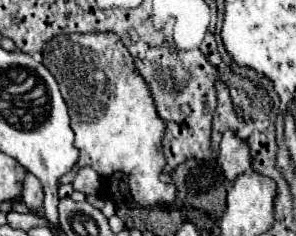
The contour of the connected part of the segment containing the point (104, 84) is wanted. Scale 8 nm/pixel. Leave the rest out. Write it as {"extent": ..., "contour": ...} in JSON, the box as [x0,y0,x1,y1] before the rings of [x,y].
{"extent":[42,32,176,206],"contour":[[[96,32],[96,34],[72,34],[72,36],[56,36],[44,48],[42,64],[54,74],[64,94],[64,100],[70,110],[70,126],[76,134],[76,148],[80,150],[80,158],[76,166],[60,178],[60,184],[72,182],[82,166],[94,168],[100,176],[112,176],[114,172],[128,174],[128,188],[134,200],[140,206],[154,206],[154,204],[172,204],[176,196],[176,186],[172,182],[162,182],[160,172],[166,166],[164,150],[164,130],[166,122],[158,116],[152,92],[148,90],[148,82],[136,74],[136,66],[128,48],[116,38],[112,32]]]}

